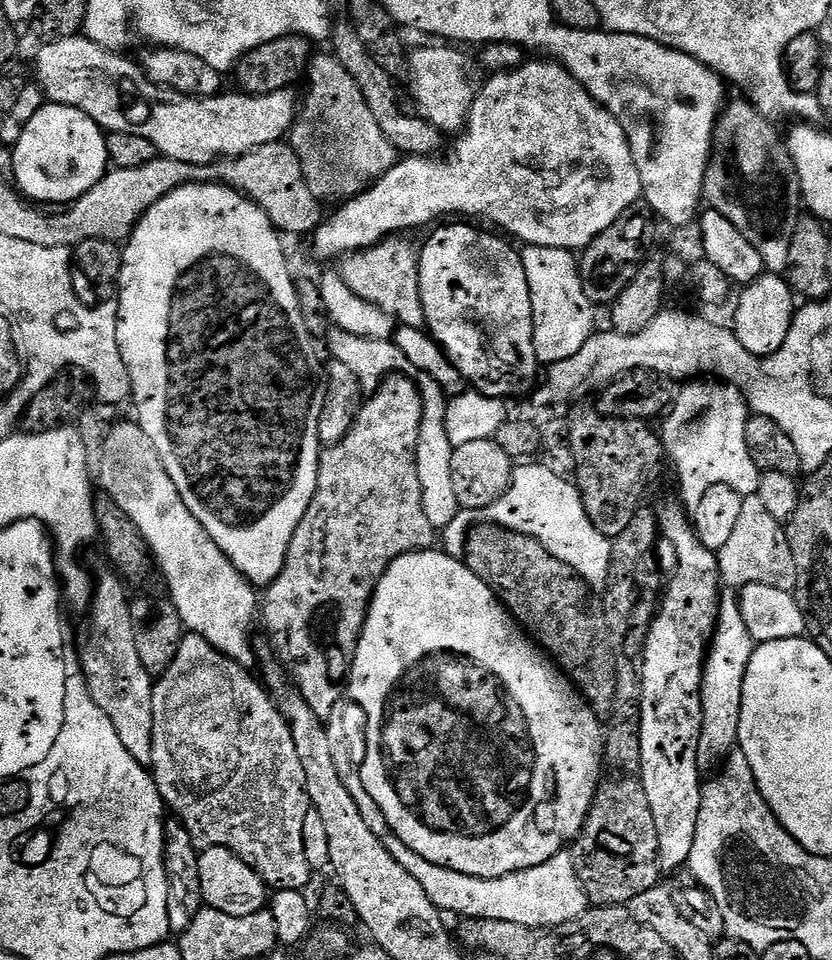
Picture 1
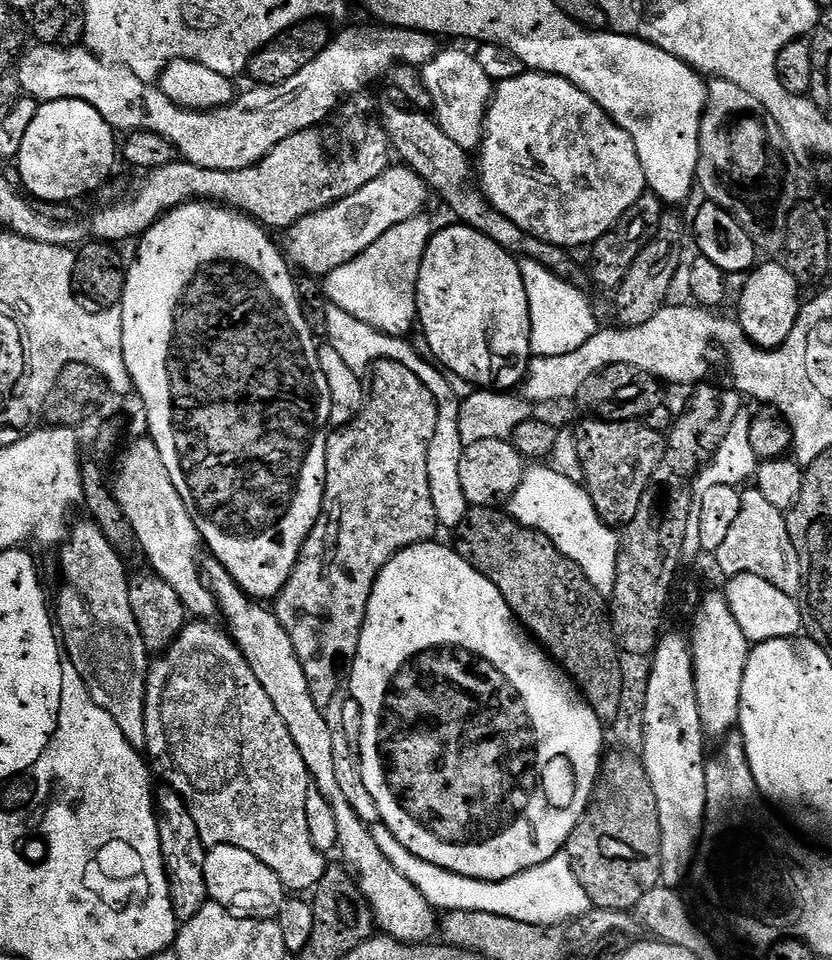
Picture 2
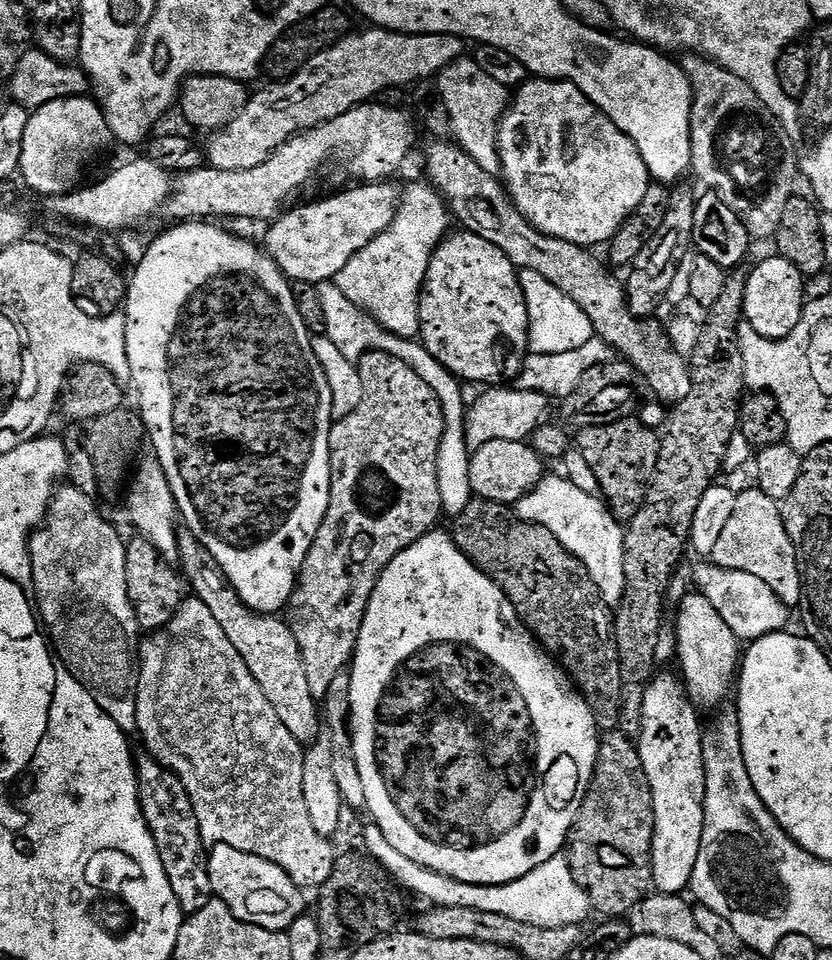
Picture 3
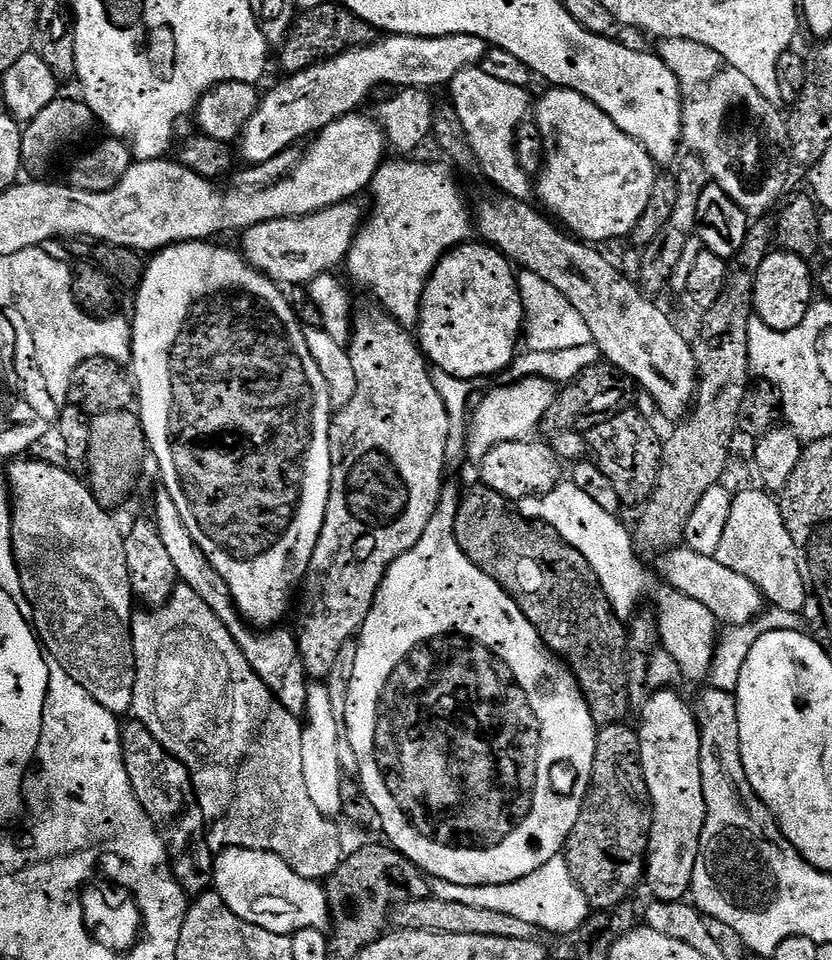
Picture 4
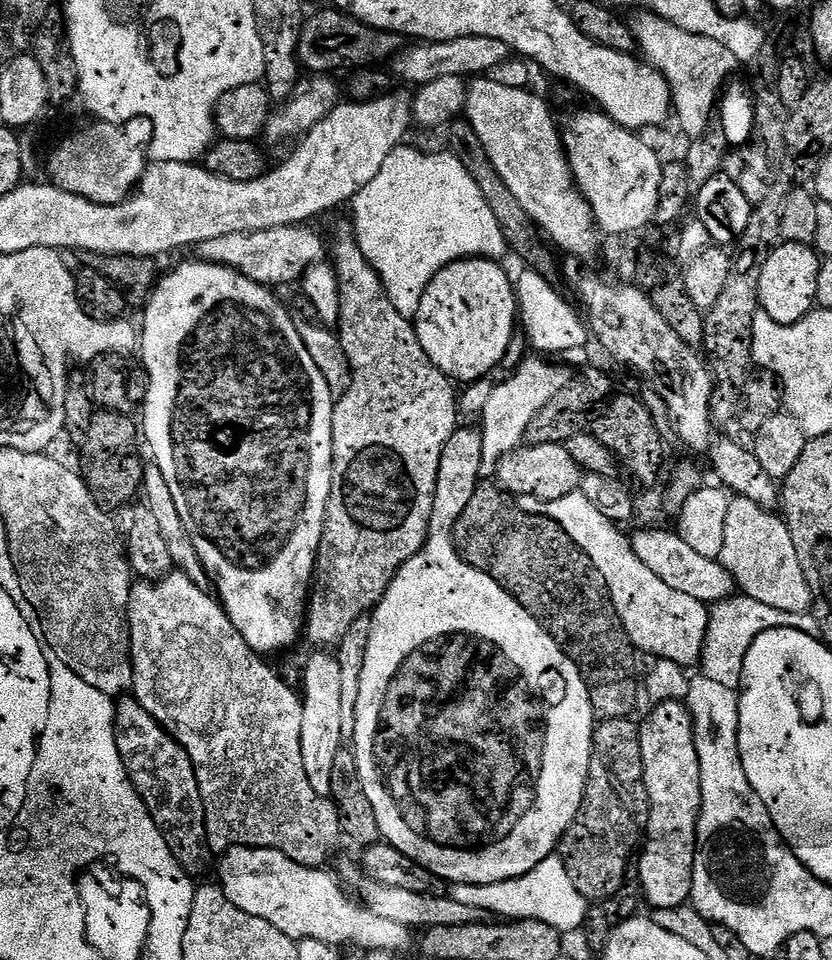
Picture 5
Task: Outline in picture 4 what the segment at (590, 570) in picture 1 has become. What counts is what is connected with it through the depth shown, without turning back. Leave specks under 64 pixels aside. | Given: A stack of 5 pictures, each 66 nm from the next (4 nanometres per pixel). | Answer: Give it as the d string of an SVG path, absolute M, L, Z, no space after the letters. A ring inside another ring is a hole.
M570 482L557 484L556 488L547 492L545 496L528 496L519 501L518 511L526 518L541 520L554 526L554 530L558 530L558 534L562 534L562 538L566 538L566 542L570 542L570 546L574 546L574 550L578 550L578 554L582 554L582 558L586 558L586 562L590 562L594 574L598 574L598 582L602 586L602 590L617 616L624 622L631 621L634 613L639 609L636 607L639 606L640 599L648 592L648 572L636 557L638 548L634 543L633 533L629 529L628 532L624 529L619 515L602 510L602 506L598 506L598 502L592 501L587 494L582 494L582 490L578 490L578 486L574 486Z

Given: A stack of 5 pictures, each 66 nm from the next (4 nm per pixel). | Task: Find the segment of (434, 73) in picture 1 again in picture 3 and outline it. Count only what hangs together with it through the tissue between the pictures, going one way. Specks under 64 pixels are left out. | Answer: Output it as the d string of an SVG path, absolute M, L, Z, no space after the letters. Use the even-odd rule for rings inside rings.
M461 58L446 66L446 70L435 77L434 83L440 91L442 102L446 102L455 143L464 148L466 154L482 166L482 170L499 173L500 151L496 145L496 132L500 128L500 117L508 111L510 89L495 78L488 77L475 58Z

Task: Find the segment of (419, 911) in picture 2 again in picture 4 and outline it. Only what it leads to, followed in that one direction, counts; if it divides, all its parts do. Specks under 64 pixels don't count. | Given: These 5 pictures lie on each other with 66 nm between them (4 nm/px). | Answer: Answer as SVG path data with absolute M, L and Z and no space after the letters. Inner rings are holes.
M162 486L157 487L154 523L166 546L166 551L170 554L170 559L174 562L179 583L190 586L190 590L194 590L194 594L198 594L198 598L202 598L202 602L206 602L206 606L210 606L210 610L218 614L226 630L230 630L234 642L238 642L252 669L275 694L276 701L286 710L297 714L303 713L308 707L310 677L304 671L304 663L300 657L300 648L296 644L295 635L291 631L283 632L283 627L280 626L273 627L271 630L257 630L240 615L230 594L230 586L226 586L226 578L222 578L222 574L218 574L214 566L210 566L210 558L206 558L198 542L194 542L190 530L186 530L186 522L182 522L182 514L178 514L178 506L174 506L174 498L170 498L170 494Z

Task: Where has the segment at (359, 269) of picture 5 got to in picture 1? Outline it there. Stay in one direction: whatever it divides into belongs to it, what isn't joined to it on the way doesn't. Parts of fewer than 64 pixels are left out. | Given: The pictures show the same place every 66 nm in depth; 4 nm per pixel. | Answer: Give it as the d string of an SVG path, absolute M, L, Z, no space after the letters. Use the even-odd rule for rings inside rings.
M393 374L385 376L377 386L376 391L365 399L360 412L356 415L356 421L352 423L352 428L342 438L342 442L325 447L320 453L320 465L318 466L318 486L302 522L298 522L298 530L294 530L294 538L290 542L290 550L286 554L286 562L282 566L282 574L274 578L274 582L267 585L265 594L262 596L262 624L268 627L268 632L272 635L271 647L282 657L291 679L296 688L306 698L310 710L318 714L321 718L326 718L335 706L341 703L346 692L346 681L349 672L352 671L354 654L358 650L360 635L364 629L364 623L368 617L368 605L372 603L372 596L376 593L378 582L382 578L385 570L394 563L399 556L405 552L419 552L428 550L437 543L438 532L430 526L430 521L426 518L426 510L422 506L422 482L418 482L418 466L416 465L416 447L420 437L420 427L424 417L424 403L420 397L420 385L415 379L403 374Z

